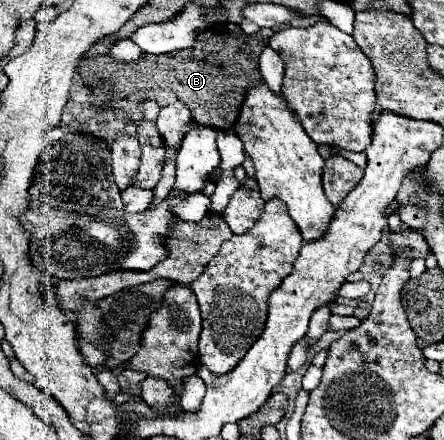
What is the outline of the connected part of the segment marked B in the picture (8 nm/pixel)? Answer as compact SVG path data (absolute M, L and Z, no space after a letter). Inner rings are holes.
M221 25L221 31L211 27L199 33L193 47L167 55L141 53L133 63L115 61L109 53L83 59L79 63L79 73L85 85L95 85L99 79L111 81L117 99L125 99L141 89L169 89L189 107L195 121L217 125L217 129L231 129L237 121L247 87L263 79L259 73L259 53L265 45L267 39L261 35L245 35L237 25ZM243 45L249 45L251 51L245 53Z

